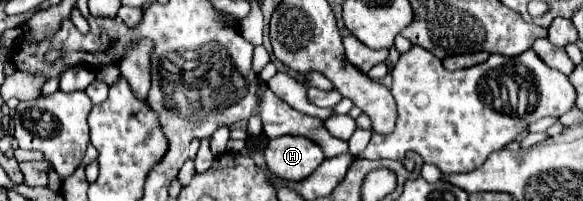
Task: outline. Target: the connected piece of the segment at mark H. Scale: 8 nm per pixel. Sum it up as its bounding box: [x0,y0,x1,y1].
[265,136,325,180]

